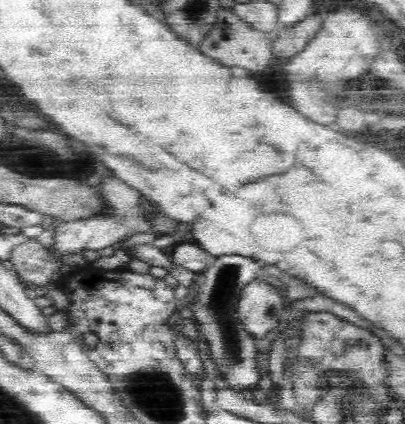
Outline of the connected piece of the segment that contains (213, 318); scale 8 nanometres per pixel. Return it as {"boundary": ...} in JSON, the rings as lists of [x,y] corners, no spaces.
{"boundary":[[[238,253],[217,257],[201,276],[203,287],[194,300],[193,321],[197,326],[199,338],[202,338],[208,350],[208,360],[217,375],[217,381],[235,395],[242,395],[258,387],[258,381],[263,378],[262,369],[258,366],[258,338],[239,319],[237,309],[244,287],[261,273],[260,263],[256,258]]]}

